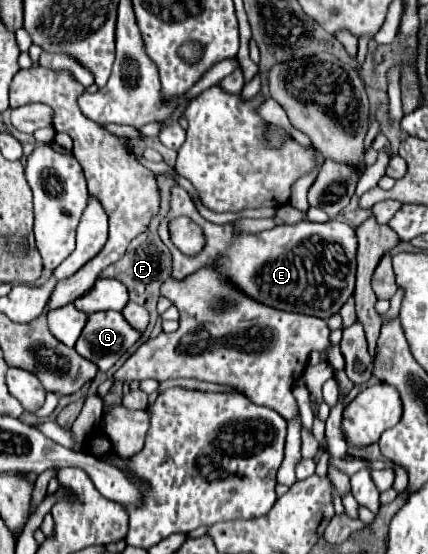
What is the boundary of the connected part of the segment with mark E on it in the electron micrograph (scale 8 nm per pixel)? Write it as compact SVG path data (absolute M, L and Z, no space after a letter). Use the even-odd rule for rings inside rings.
M174 184L170 188L170 210L158 226L158 236L170 248L170 276L174 280L184 280L200 268L214 268L226 282L244 292L248 298L272 306L276 310L308 314L328 320L346 304L346 300L354 292L358 242L354 228L340 220L328 220L324 224L304 220L298 224L274 226L272 230L264 230L258 234L238 232L234 224L216 226L204 220L194 208L188 192ZM176 216L190 216L208 236L206 248L194 258L188 258L178 248L170 246L168 222Z

